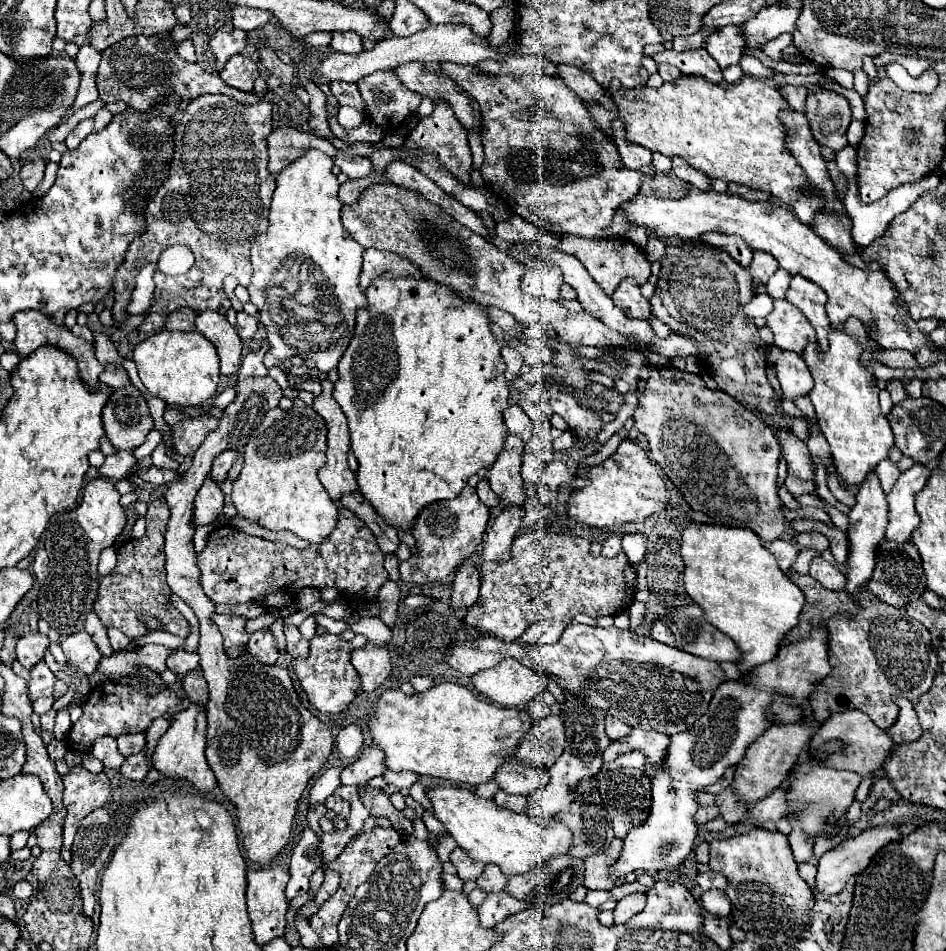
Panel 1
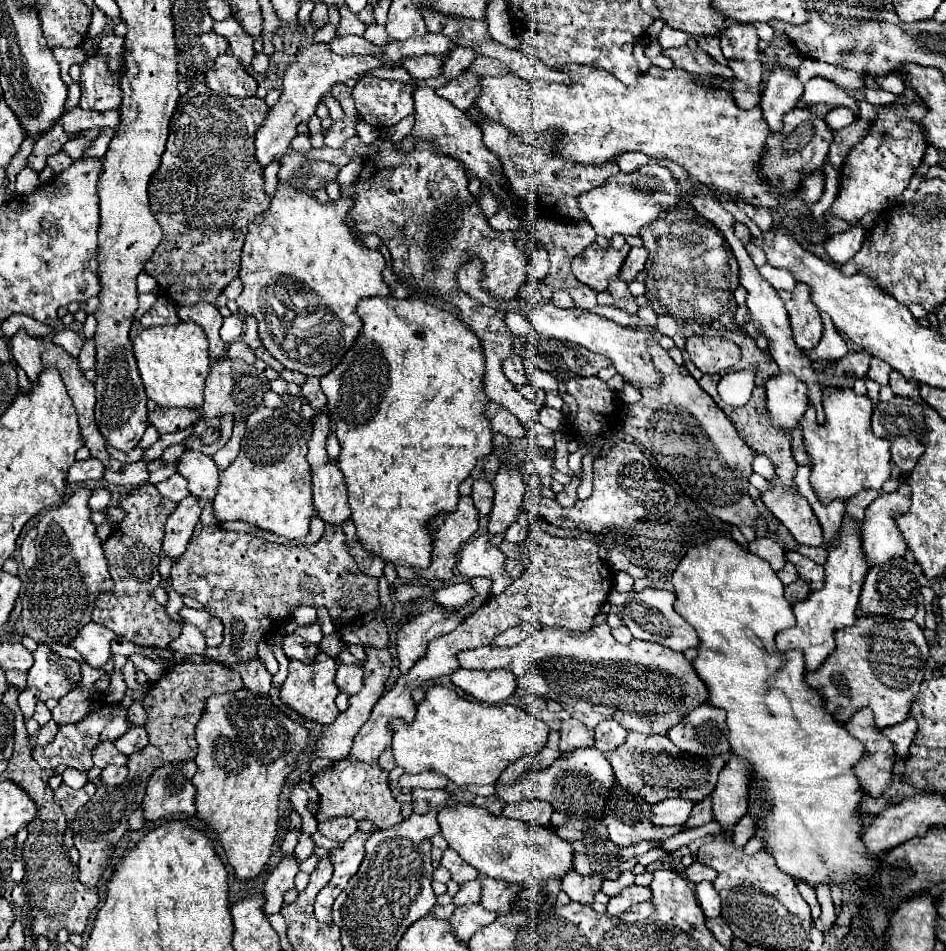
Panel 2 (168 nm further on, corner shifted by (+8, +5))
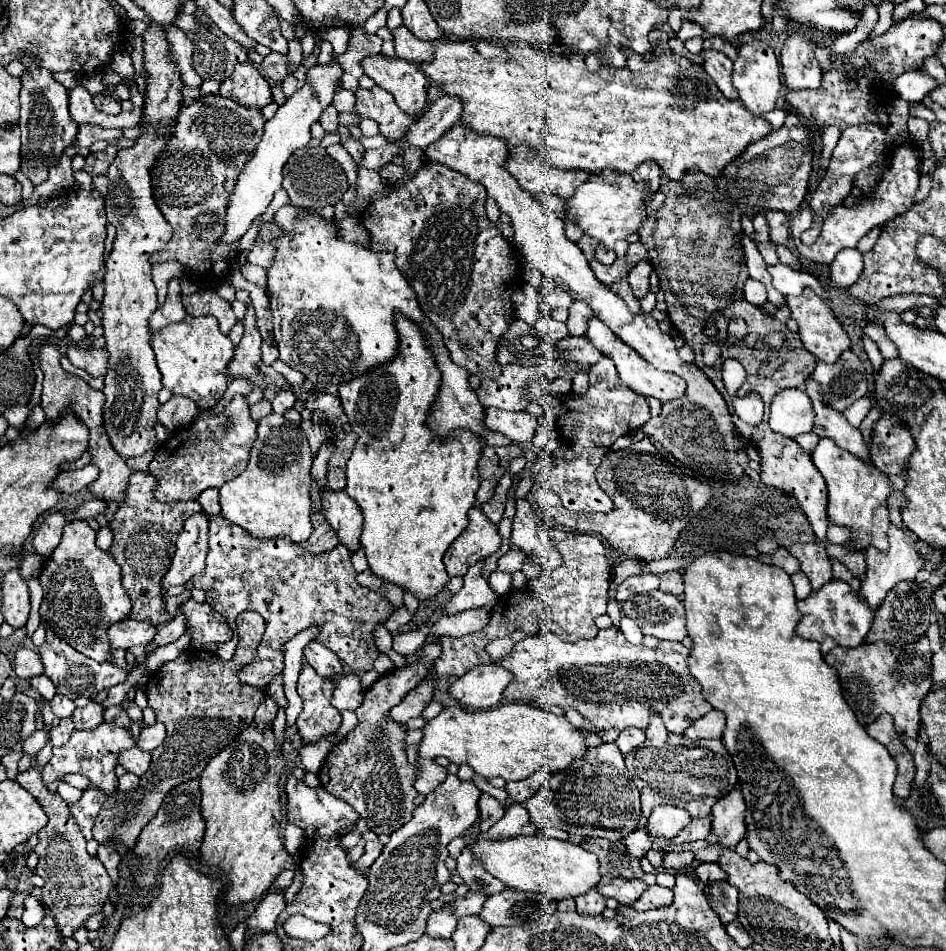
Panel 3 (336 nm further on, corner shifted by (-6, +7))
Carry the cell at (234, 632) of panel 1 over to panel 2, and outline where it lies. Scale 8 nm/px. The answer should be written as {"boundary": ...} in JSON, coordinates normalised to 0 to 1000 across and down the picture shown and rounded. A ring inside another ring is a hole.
{"boundary":[[[192,639],[190,641],[190,648],[199,654],[199,656],[205,656],[207,660],[211,660],[214,662],[214,667],[218,669],[218,677],[220,679],[230,679],[230,677],[235,677],[235,671],[237,671],[237,667],[235,667],[235,652],[233,650],[228,650],[228,648],[224,648],[224,646],[220,646],[218,641],[205,641],[205,639]]]}

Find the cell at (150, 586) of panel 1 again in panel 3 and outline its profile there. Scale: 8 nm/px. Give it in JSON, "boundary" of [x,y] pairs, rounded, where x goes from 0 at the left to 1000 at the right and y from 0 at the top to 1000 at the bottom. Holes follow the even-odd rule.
{"boundary":[[[142,496],[133,515],[129,534],[118,543],[116,557],[121,562],[116,583],[129,597],[129,616],[140,631],[140,652],[152,652],[163,658],[180,654],[175,644],[175,631],[169,620],[169,612],[180,597],[186,580],[186,566],[192,559],[197,545],[211,538],[209,528],[188,528],[188,532],[173,532],[163,522],[163,501],[159,496]]]}

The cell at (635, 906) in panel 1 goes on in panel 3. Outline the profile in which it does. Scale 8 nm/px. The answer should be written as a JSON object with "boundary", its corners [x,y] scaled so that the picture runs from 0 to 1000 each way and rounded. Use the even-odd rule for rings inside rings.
{"boundary":[[[687,932],[677,944],[674,948],[668,951],[668,955],[672,955],[674,959],[683,959],[683,957],[691,957],[691,955],[700,955],[700,953],[708,953],[710,951],[710,936],[708,934],[700,934],[700,932]]]}

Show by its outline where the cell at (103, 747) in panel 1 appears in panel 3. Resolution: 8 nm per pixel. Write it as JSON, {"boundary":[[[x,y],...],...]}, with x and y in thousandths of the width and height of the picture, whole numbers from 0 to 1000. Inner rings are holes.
{"boundary":[[[140,784],[125,795],[125,803],[129,803],[135,812],[144,816],[152,816],[159,805],[159,791],[152,791],[146,784]]]}

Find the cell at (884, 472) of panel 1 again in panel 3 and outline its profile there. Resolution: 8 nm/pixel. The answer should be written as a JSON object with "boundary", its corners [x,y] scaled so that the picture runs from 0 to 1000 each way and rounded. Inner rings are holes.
{"boundary":[[[875,553],[873,570],[877,570],[877,572],[892,572],[894,566],[899,566],[899,562],[894,562],[894,557],[890,557],[888,553]]]}

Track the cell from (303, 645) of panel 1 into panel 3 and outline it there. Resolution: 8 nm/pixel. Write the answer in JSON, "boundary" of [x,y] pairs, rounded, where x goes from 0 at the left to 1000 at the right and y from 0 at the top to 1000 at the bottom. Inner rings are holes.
{"boundary":[[[330,673],[321,681],[321,692],[334,705],[334,709],[340,713],[355,715],[357,711],[362,711],[362,698],[357,696],[357,690],[334,673]]]}

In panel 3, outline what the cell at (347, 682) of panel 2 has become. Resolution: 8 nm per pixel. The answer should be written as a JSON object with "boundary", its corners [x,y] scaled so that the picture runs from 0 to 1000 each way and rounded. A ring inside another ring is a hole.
{"boundary":[[[368,709],[355,717],[355,726],[349,740],[355,747],[364,749],[364,747],[376,747],[383,740],[383,736],[385,736],[385,726],[381,721],[381,713],[376,709]]]}

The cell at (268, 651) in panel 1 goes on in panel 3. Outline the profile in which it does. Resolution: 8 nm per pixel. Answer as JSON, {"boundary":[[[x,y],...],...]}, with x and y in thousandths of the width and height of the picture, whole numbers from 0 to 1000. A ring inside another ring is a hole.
{"boundary":[[[281,732],[281,736],[277,738],[277,742],[275,742],[275,744],[271,747],[271,751],[268,751],[268,761],[271,761],[271,766],[273,766],[273,768],[281,768],[281,766],[290,759],[292,751],[294,751],[292,738],[290,738],[285,732]]]}

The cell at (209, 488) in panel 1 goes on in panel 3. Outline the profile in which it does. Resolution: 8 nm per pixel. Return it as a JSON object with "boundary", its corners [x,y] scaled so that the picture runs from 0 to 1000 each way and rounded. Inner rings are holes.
{"boundary":[[[209,538],[197,547],[195,557],[188,564],[182,595],[171,608],[171,623],[175,623],[180,616],[197,614],[199,610],[203,610],[205,604],[214,601],[218,583],[220,583],[220,545]]]}

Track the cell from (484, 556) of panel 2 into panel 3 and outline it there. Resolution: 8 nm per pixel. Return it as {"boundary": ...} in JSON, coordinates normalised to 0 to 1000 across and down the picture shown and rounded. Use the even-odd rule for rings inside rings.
{"boundary":[[[512,591],[497,595],[497,599],[490,606],[488,620],[480,625],[476,633],[471,633],[471,637],[467,639],[469,648],[478,648],[505,637],[518,637],[518,639],[522,637],[522,623],[518,623],[516,612],[507,606],[510,597],[512,597]]]}

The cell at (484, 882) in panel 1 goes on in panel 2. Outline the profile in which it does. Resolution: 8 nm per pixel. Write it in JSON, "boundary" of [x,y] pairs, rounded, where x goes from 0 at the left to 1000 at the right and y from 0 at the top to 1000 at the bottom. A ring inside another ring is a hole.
{"boundary":[[[505,919],[503,925],[497,925],[497,927],[490,927],[486,930],[486,936],[482,938],[482,942],[478,944],[478,948],[482,953],[488,953],[488,951],[497,951],[497,948],[505,948],[507,946],[507,938],[510,938],[510,919]]]}

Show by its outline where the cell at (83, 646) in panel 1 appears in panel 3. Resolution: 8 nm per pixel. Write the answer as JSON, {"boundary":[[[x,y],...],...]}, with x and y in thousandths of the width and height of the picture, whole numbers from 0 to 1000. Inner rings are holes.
{"boundary":[[[133,652],[123,654],[123,658],[116,658],[114,671],[118,681],[135,683],[140,679],[154,679],[163,673],[165,658],[159,654],[146,654],[146,652]]]}

